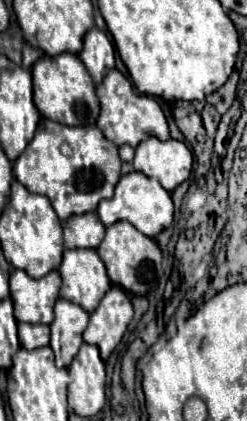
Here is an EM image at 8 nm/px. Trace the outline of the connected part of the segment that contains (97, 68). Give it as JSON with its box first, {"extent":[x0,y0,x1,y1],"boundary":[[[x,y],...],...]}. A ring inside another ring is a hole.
{"extent":[79,28,115,84],"boundary":[[[91,28],[83,44],[85,46],[79,52],[79,58],[83,60],[93,82],[99,84],[105,78],[105,72],[115,66],[115,48],[107,38],[107,34],[101,32],[99,28]]]}

